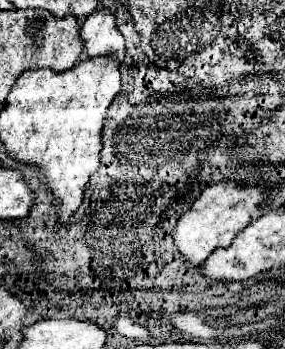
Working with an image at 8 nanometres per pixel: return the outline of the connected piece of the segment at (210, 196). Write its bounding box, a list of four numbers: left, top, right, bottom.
[171,180,267,266]

